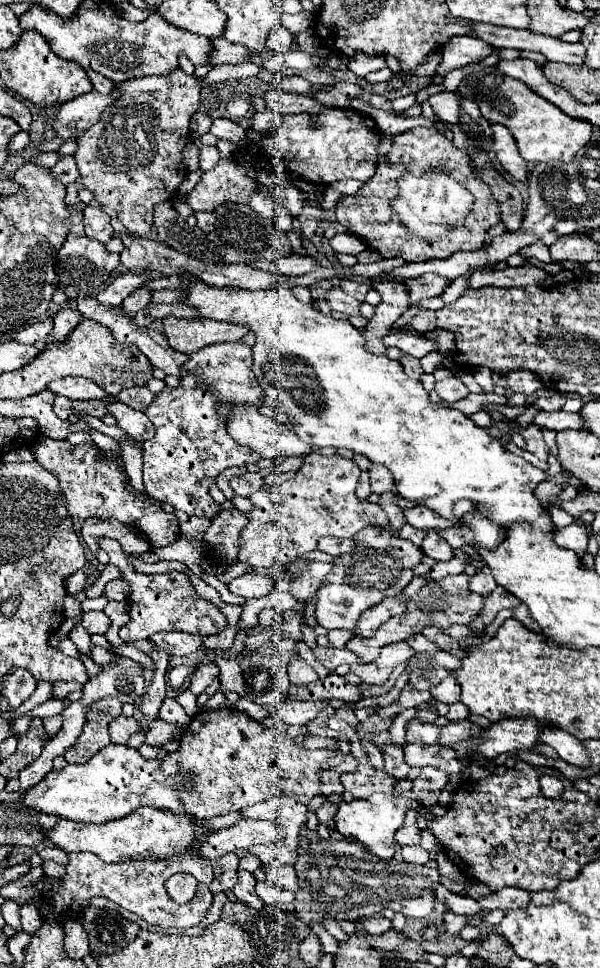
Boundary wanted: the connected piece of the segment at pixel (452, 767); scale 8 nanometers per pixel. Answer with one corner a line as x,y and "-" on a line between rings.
408,743
404,747
404,759
410,767
434,767
452,775
462,771
462,763
454,759
454,747
440,743

